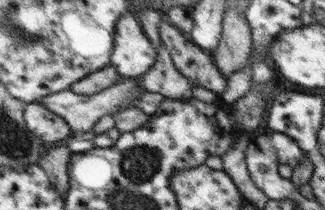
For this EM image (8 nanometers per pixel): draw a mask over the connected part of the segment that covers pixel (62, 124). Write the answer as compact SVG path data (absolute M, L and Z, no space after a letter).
M28 103L24 110L28 128L37 135L46 148L46 144L57 144L72 134L71 125L55 112L49 112L43 104Z

